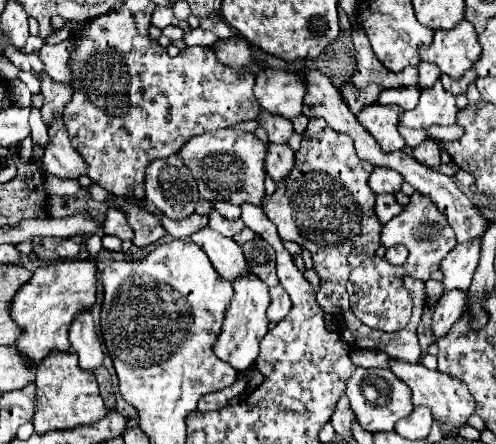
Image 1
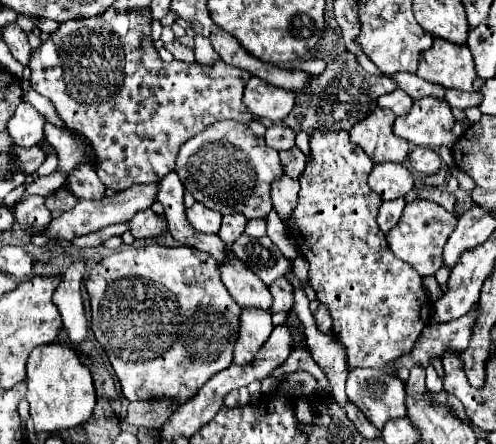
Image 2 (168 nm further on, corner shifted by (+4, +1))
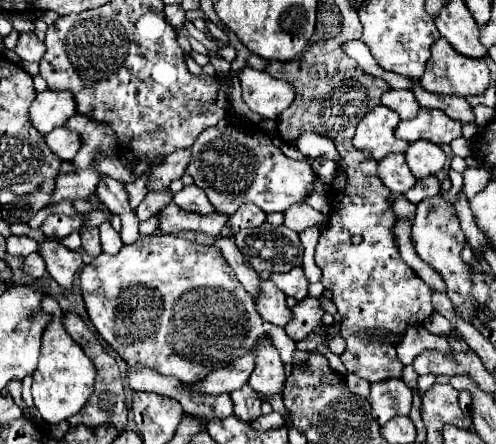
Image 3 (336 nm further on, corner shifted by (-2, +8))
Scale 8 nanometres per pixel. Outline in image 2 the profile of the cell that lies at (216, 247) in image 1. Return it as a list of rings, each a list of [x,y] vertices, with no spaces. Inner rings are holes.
[[[230,251],[230,263],[222,267],[218,263],[222,283],[226,285],[228,293],[234,297],[234,301],[240,307],[258,307],[258,309],[270,309],[272,305],[272,295],[268,287],[246,267],[246,263],[234,259],[234,253]]]

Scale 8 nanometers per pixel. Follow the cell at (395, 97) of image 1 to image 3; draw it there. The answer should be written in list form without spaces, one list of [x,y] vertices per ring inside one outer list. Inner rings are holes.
[[[388,90],[388,92],[384,92],[382,104],[392,108],[394,112],[398,112],[398,116],[402,120],[412,120],[416,116],[416,112],[420,110],[414,94],[408,92],[408,90]]]

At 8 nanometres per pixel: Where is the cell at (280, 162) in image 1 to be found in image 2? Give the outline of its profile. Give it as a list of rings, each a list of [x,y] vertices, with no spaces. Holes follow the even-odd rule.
[[[282,173],[282,175],[276,179],[270,195],[272,195],[274,209],[278,211],[278,215],[280,215],[282,221],[292,213],[292,209],[294,209],[294,205],[296,205],[296,199],[298,199],[298,191],[300,191],[300,185],[298,185],[298,181],[292,179],[290,175]]]

